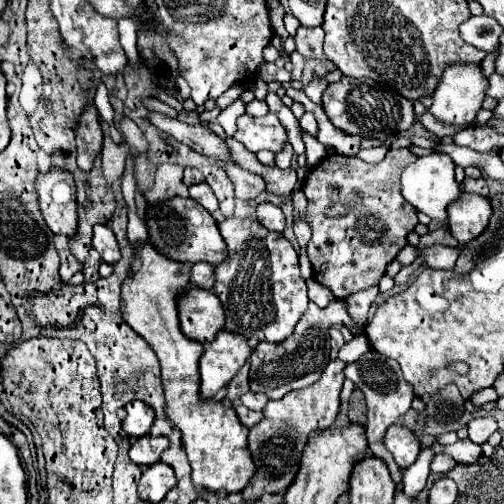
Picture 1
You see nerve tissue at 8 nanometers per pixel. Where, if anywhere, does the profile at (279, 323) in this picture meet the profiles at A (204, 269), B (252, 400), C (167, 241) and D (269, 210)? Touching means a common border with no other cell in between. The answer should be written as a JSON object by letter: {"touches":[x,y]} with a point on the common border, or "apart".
{"A":{"touches":[214,278]},"B":"apart","C":{"touches":[225,244]},"D":{"touches":[266,227]}}

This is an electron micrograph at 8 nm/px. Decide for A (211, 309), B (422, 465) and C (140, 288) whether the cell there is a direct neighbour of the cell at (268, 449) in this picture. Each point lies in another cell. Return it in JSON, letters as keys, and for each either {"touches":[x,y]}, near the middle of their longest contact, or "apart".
{"A":"apart","B":"apart","C":{"touches":[252,460]}}

